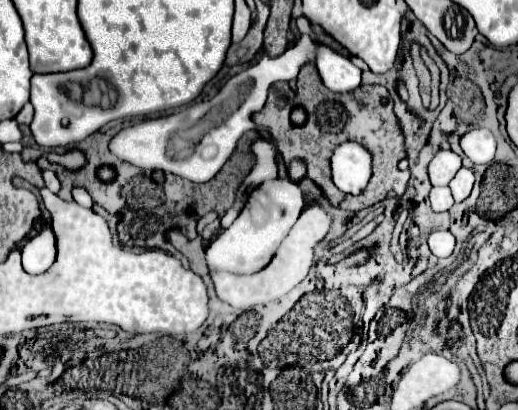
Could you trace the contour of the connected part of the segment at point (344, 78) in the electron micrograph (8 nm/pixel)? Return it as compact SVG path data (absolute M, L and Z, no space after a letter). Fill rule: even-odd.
M321 49L317 53L317 69L325 87L335 93L347 93L361 85L361 69L333 49Z

